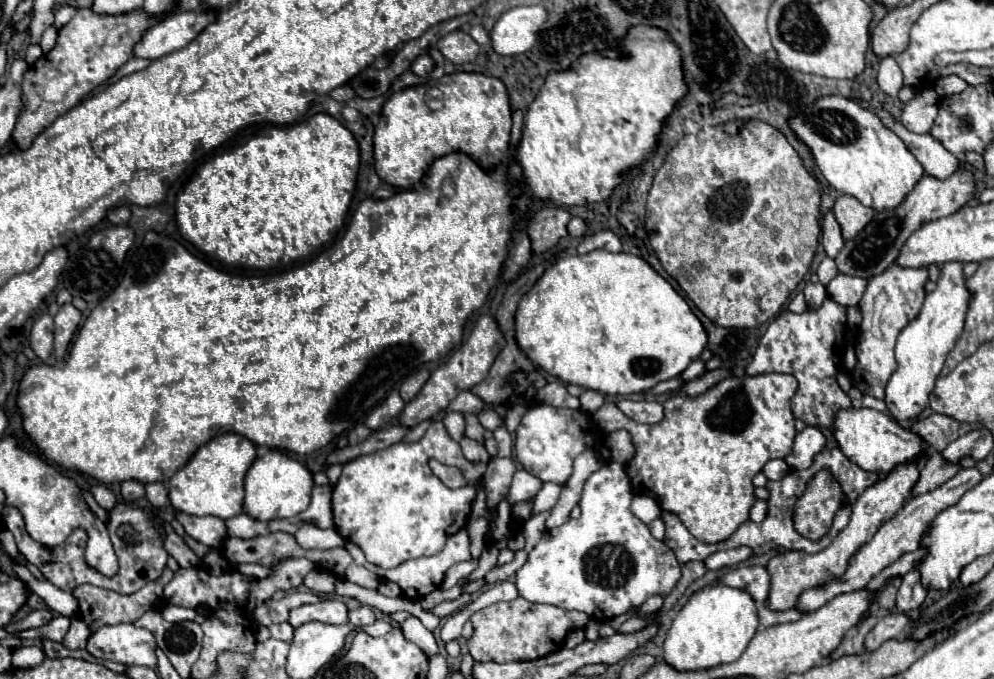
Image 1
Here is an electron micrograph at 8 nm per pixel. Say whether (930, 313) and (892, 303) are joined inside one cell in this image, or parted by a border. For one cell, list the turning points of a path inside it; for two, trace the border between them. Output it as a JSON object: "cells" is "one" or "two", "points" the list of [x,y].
{"cells":"two","points":[[887,384],[897,367],[894,355],[897,338],[903,331],[903,328],[919,315],[926,293]]}

